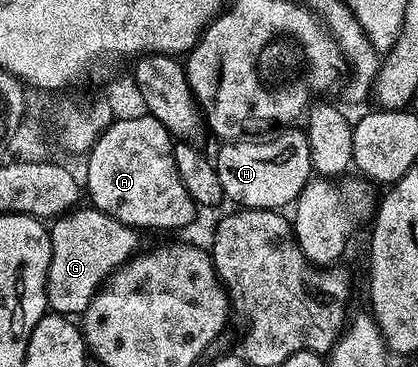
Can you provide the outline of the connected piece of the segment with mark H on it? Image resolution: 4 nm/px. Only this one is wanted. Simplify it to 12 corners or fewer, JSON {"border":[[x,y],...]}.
{"border":[[303,130],[214,155],[225,200],[284,209],[313,178]]}

